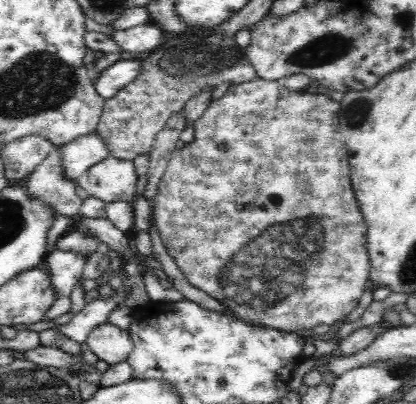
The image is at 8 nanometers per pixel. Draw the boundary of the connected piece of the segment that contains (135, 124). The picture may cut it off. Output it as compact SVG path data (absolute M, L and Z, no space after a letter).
M211 30L206 32L188 31L185 34L178 34L174 37L166 38L162 44L150 52L146 59L141 61L141 70L134 81L130 81L118 93L105 100L102 115L95 132L103 139L109 155L117 158L129 158L133 161L142 153L149 154L152 151L158 131L166 125L172 113L178 113L185 103L194 97L196 93L204 91L206 87L218 87L222 82L238 84L239 82L256 80L257 72L248 61L246 52L239 47L234 40L226 40L214 35Z

